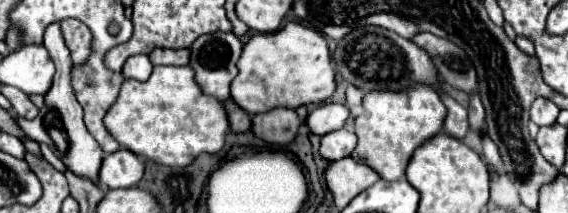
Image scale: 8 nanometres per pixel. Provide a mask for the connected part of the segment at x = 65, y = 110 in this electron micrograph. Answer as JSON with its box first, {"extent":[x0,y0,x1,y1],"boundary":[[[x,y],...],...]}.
{"extent":[19,22,103,182],"boundary":[[[59,22],[47,26],[47,30],[43,34],[43,44],[55,62],[55,80],[45,96],[45,104],[39,110],[37,118],[33,118],[33,120],[19,118],[19,126],[31,140],[45,142],[53,150],[53,154],[65,164],[65,168],[73,170],[77,176],[85,176],[85,178],[91,178],[93,182],[97,182],[97,174],[99,174],[101,160],[103,160],[103,150],[99,148],[99,144],[93,140],[93,136],[87,132],[87,128],[83,124],[83,108],[75,100],[75,92],[71,88],[73,62],[71,62],[71,54],[67,52],[67,46],[63,44],[63,32],[61,32]]]}

